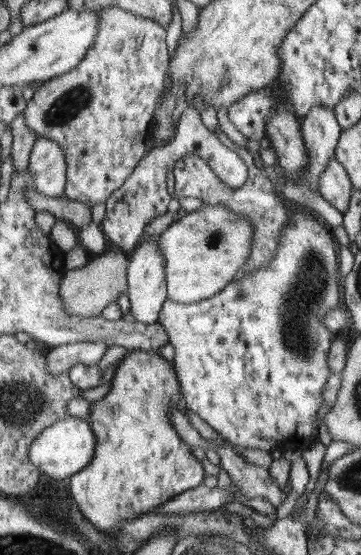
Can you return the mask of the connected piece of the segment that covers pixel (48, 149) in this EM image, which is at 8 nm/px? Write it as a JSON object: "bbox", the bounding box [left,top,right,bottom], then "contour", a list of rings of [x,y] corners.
{"bbox":[29,138,67,197],"contour":[[[37,138],[29,158],[29,183],[48,197],[64,196],[67,181],[67,155],[57,141]]]}

